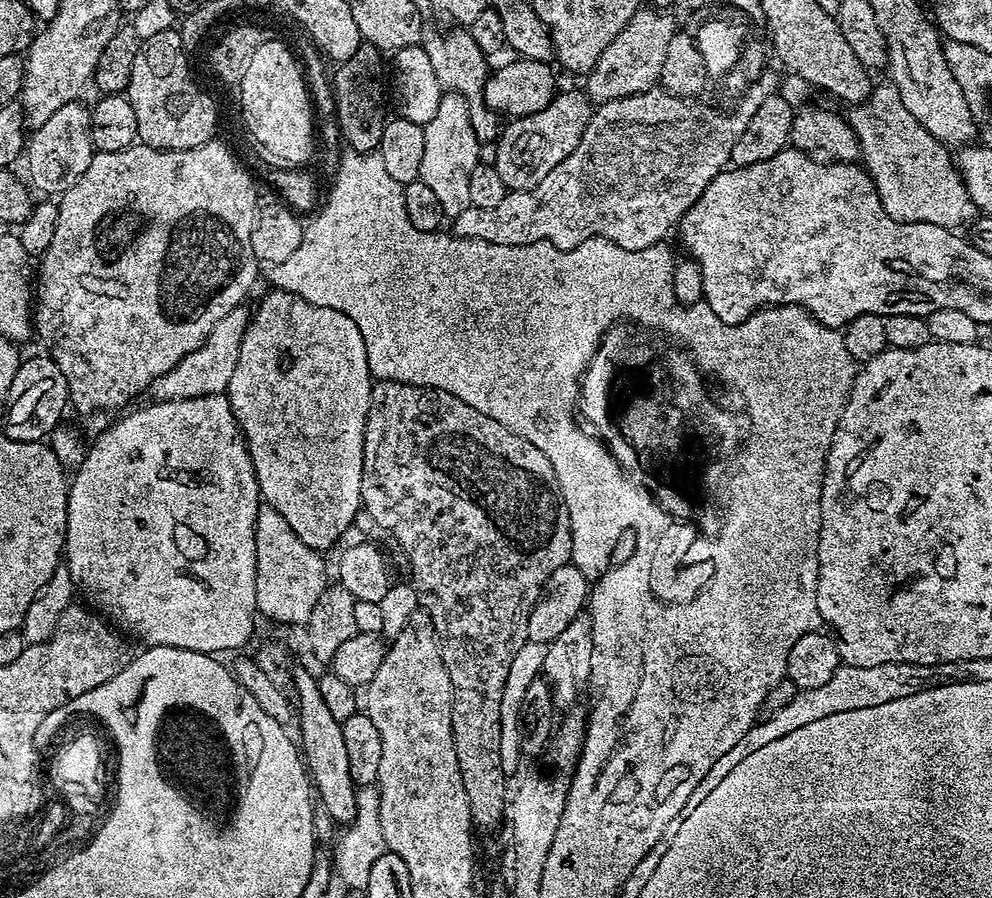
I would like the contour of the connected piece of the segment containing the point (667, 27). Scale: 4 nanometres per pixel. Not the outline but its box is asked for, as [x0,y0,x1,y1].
[586,6,678,106]

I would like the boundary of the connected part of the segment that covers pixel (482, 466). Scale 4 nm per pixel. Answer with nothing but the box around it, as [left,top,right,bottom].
[360,380,572,833]

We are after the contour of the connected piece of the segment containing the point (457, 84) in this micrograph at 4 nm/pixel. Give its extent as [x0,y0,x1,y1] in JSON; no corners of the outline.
[422,26,498,142]

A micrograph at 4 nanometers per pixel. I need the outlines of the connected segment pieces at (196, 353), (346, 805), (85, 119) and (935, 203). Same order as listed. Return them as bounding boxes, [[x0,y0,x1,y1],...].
[[150,306,250,400],[290,672,358,826],[26,102,94,194],[846,83,976,230]]

